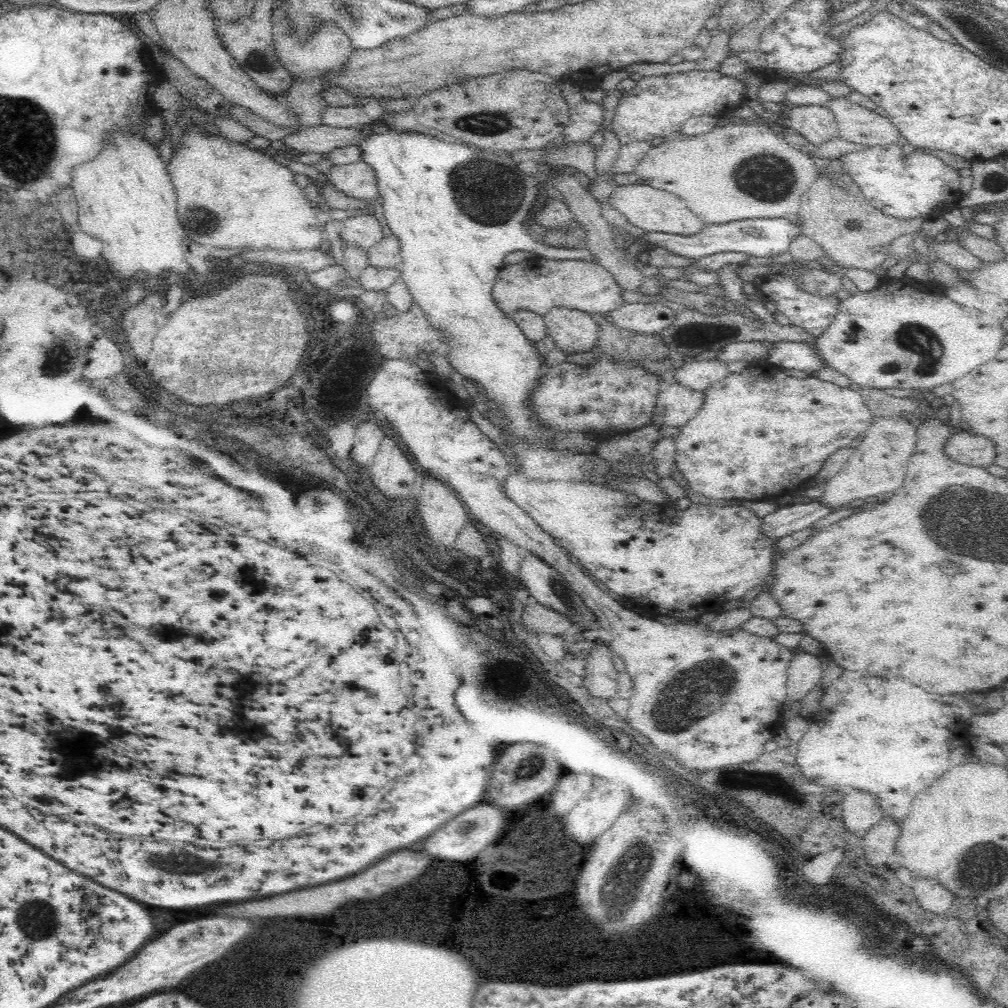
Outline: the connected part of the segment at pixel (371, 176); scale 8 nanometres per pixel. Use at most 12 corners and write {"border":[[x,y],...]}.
{"border":[[362,160],[332,165],[328,179],[346,196],[379,196],[375,172]]}

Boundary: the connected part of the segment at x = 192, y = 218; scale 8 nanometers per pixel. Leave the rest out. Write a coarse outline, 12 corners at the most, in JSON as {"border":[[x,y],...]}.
{"border":[[190,127],[170,166],[204,246],[325,247],[269,150]]}

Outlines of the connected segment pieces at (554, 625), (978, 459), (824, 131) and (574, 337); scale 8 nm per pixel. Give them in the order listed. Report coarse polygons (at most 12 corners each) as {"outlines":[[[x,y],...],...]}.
{"outlines":[[[545,606],[524,609],[522,624],[537,635],[571,636],[567,616]],[[964,431],[945,444],[945,455],[962,464],[988,467],[998,446]],[[784,106],[789,128],[816,146],[838,136],[824,106]],[[554,306],[547,335],[565,355],[597,345],[596,317]]]}

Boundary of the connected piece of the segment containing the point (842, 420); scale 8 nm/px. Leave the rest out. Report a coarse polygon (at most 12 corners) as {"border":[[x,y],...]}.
{"border":[[767,361],[675,438],[691,491],[778,498],[870,428],[860,393]]}

